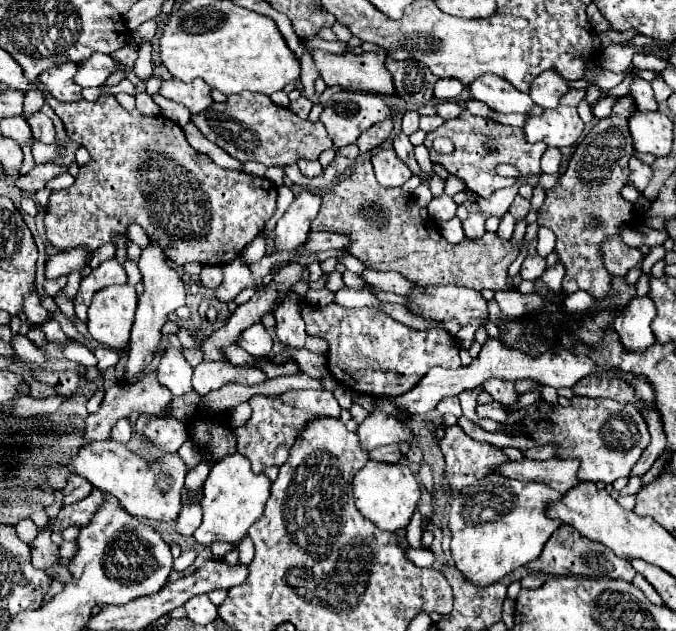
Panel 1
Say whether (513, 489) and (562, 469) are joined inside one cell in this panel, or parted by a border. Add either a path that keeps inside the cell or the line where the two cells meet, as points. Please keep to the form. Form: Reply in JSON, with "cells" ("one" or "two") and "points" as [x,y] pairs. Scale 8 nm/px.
{"cells":"two","points":[[495,472],[524,483],[536,482],[546,484],[553,490],[558,490],[562,495]]}

